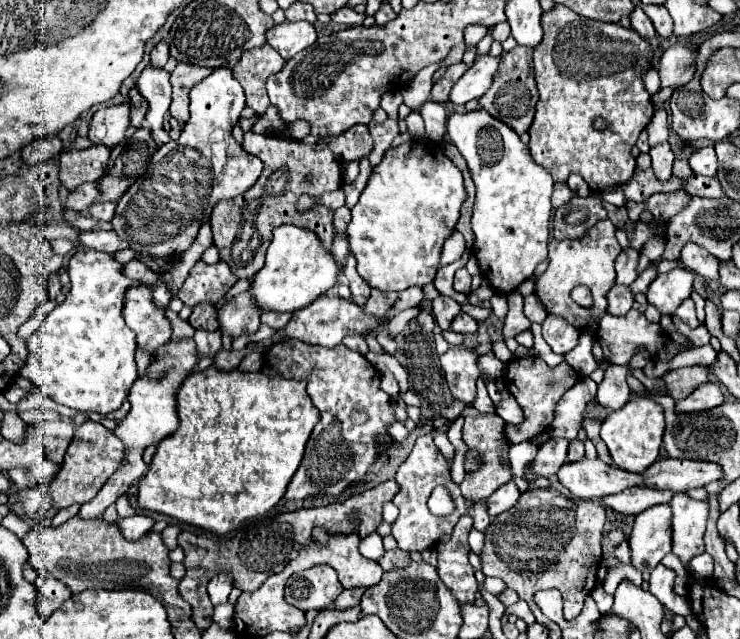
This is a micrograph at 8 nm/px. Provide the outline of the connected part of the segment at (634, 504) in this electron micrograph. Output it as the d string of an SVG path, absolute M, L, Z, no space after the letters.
M630 488L612 496L604 496L602 502L620 512L620 514L640 514L642 510L662 504L662 502L670 502L670 498L674 496L674 492L670 490L650 490L650 488Z

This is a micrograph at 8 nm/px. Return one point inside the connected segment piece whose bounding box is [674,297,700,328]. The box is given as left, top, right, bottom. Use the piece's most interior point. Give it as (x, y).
(686, 311)

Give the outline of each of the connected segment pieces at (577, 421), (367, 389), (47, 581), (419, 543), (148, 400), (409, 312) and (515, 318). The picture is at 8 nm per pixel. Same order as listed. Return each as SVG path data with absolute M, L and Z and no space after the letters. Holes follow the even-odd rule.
M580 378L556 404L554 420L550 424L550 436L562 436L574 440L582 428L582 412L596 398L596 382Z
M282 340L264 352L262 372L270 378L282 376L282 378L292 378L292 380L306 380L312 404L320 412L320 422L314 426L314 430L306 442L304 458L300 462L300 468L296 470L294 478L290 480L290 486L286 490L286 500L300 502L300 500L316 498L316 496L338 496L350 484L362 480L368 474L368 470L374 466L374 462L380 458L378 440L386 438L388 426L392 422L396 422L390 396L380 390L378 370L362 354L346 348L344 344L340 344L336 348L324 348L324 346L306 344L302 340Z
M50 574L40 576L36 588L38 588L38 614L42 616L42 620L48 620L52 612L58 610L62 602L72 596L70 588Z
M426 434L426 436L420 436L414 444L414 450L410 452L410 456L406 458L406 462L402 462L402 466L398 468L396 472L396 482L400 486L400 492L394 496L394 504L396 508L400 510L400 516L398 520L392 524L392 536L396 538L398 542L398 548L402 550L408 550L408 552L424 552L428 548L432 548L438 540L438 536L442 534L450 534L454 528L454 524L458 522L460 516L464 514L470 514L474 518L474 528L480 530L480 532L486 532L486 528L492 524L492 516L488 514L488 506L486 506L486 500L480 500L480 502L470 502L462 496L460 487L454 484L452 476L450 476L450 464L448 460L444 458L444 454L436 448L436 444L432 442L432 436ZM438 484L444 484L448 486L448 490L452 492L454 496L454 502L456 502L456 512L446 516L446 518L438 518L438 516L432 516L426 502L432 494L432 490L438 486Z
M180 340L180 342L168 342L166 346L162 346L162 350L158 350L158 354L152 358L150 368L146 370L144 376L140 376L134 386L130 388L130 412L128 416L116 426L116 434L118 438L122 438L122 442L126 442L128 454L130 458L126 458L126 466L122 466L122 470L118 470L118 474L114 474L114 478L110 478L110 482L106 482L106 486L102 486L102 490L96 494L96 498L92 498L90 502L82 504L78 518L82 520L94 520L100 518L104 514L104 510L114 504L126 490L128 486L138 480L140 476L144 476L146 472L146 464L142 460L142 452L148 444L156 444L162 438L170 436L176 428L178 428L178 416L176 416L176 390L180 388L182 380L186 378L186 374L194 368L194 364L198 362L196 358L196 344L194 340Z
M413 307L397 313L387 324L388 332L395 338L406 326L406 324L416 318L421 311L420 307Z
M516 292L508 294L508 304L510 304L510 312L504 320L502 334L504 334L504 338L514 338L518 332L530 328L530 320L522 312L522 296L520 294L516 294Z

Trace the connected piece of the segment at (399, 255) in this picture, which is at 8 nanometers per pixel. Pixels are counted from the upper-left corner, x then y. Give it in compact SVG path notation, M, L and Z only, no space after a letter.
M414 140L388 148L382 162L372 170L358 204L352 208L352 220L346 230L350 236L350 252L358 260L358 274L366 278L370 286L384 292L402 292L410 286L430 284L440 264L442 246L446 238L456 232L460 206L464 200L466 188L462 182L462 172L452 164L448 156L444 156L442 146L426 140Z

